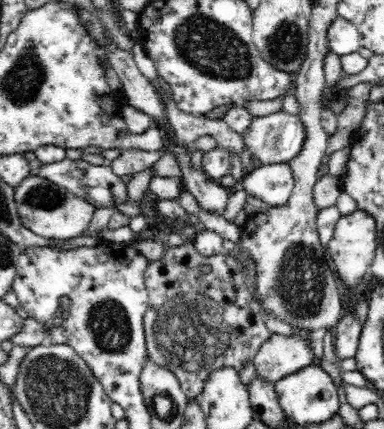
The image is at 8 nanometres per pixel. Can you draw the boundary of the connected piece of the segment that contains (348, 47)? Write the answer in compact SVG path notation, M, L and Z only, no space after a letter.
M336 16L336 19L331 21L327 35L327 47L339 56L358 52L360 49L361 36L358 29L343 17Z

